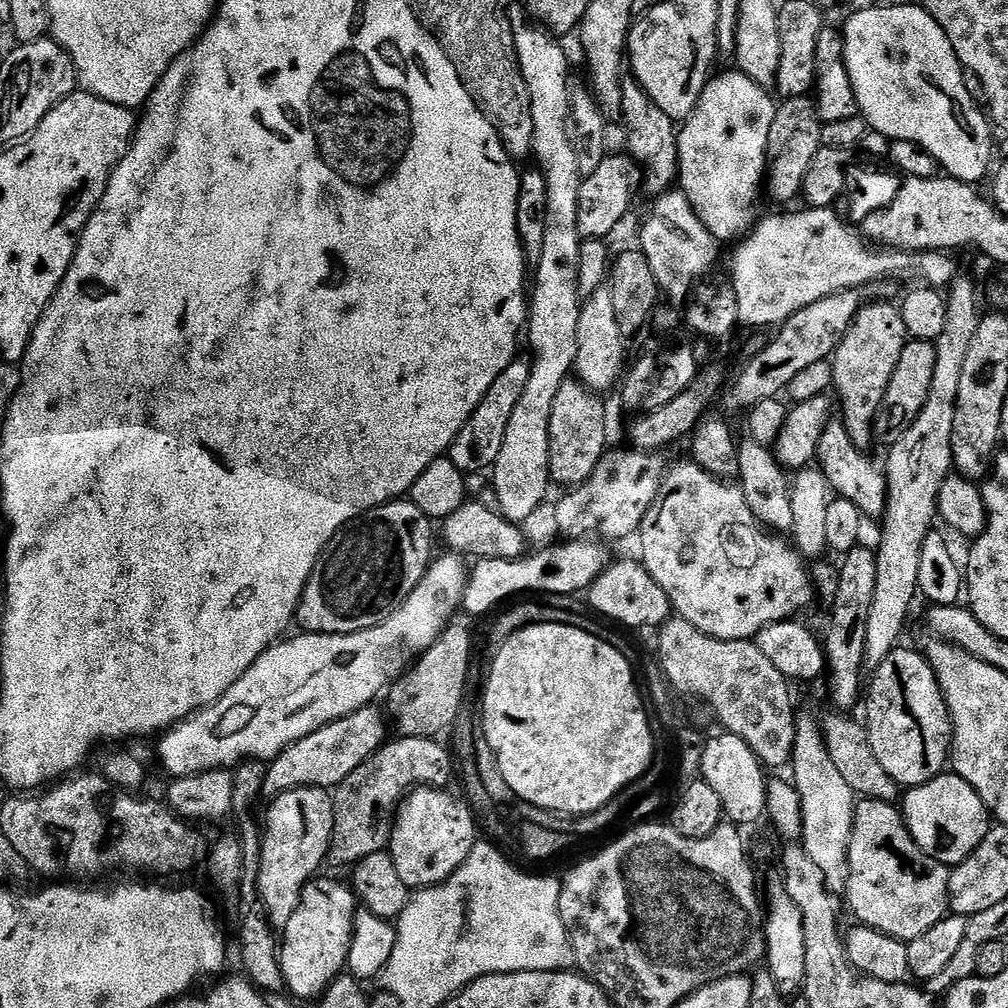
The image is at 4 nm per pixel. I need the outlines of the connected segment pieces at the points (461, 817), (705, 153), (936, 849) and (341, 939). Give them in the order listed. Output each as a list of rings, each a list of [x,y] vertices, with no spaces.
[[[417,787],[408,793],[406,799],[399,805],[394,817],[390,855],[394,858],[394,866],[398,869],[398,878],[409,890],[434,887],[450,877],[459,869],[472,848],[478,841],[478,829],[475,818],[463,799],[455,800],[451,791],[432,787]]]
[[[731,71],[718,78],[709,79],[696,108],[691,116],[683,121],[678,132],[679,187],[706,230],[720,242],[732,239],[735,241],[743,237],[757,223],[756,199],[762,196],[762,185],[765,183],[768,167],[768,145],[764,142],[764,136],[770,138],[768,124],[774,126],[778,107],[777,101],[772,101],[773,93],[765,85],[754,82],[742,71]]]
[[[941,774],[902,796],[902,811],[914,842],[938,862],[955,866],[970,858],[990,830],[990,813],[982,798],[955,774]]]
[[[321,878],[309,881],[302,890],[298,910],[294,911],[293,918],[282,931],[279,953],[284,988],[297,1001],[319,1001],[337,976],[345,971],[358,913],[358,900],[353,889],[347,883],[344,884]]]

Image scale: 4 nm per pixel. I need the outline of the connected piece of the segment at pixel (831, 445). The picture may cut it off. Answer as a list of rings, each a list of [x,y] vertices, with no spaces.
[[[831,422],[826,425],[821,441],[818,442],[815,459],[836,496],[845,496],[848,499],[845,501],[848,501],[851,507],[859,508],[867,517],[883,517],[890,499],[889,484],[885,473],[880,473],[875,464],[864,455],[865,453],[850,438],[843,422]]]

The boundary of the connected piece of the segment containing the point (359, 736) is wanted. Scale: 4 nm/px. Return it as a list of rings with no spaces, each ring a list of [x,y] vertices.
[[[376,706],[360,708],[340,720],[331,721],[324,728],[290,745],[285,752],[267,765],[268,773],[263,795],[275,798],[283,792],[302,787],[339,789],[344,780],[350,778],[350,774],[354,774],[354,770],[358,770],[366,763],[389,739],[389,721],[381,709],[380,712]]]

